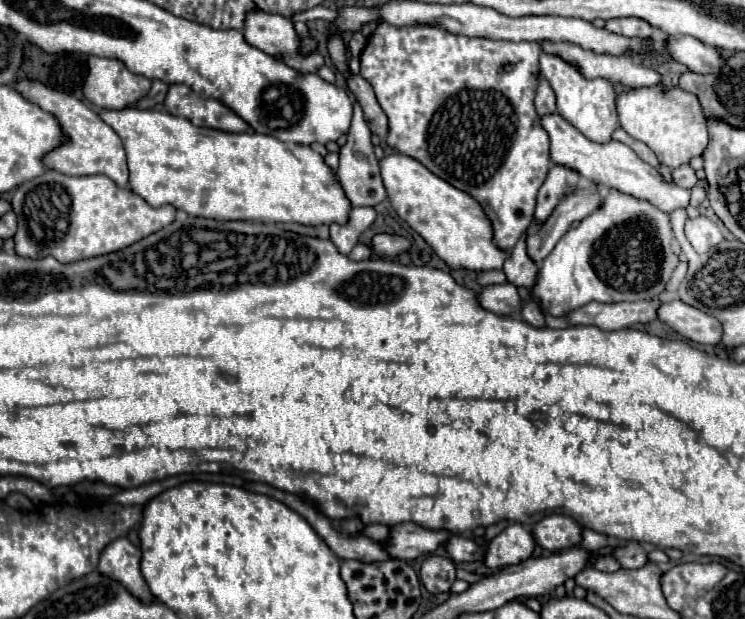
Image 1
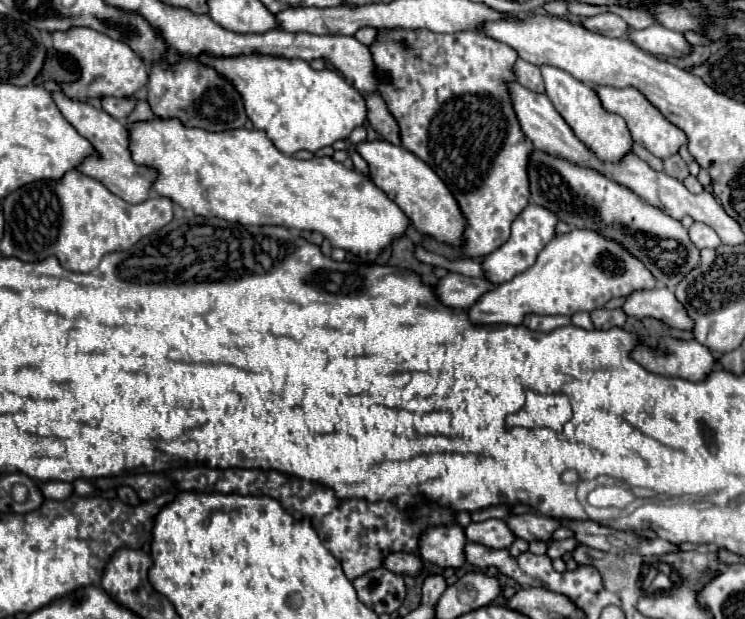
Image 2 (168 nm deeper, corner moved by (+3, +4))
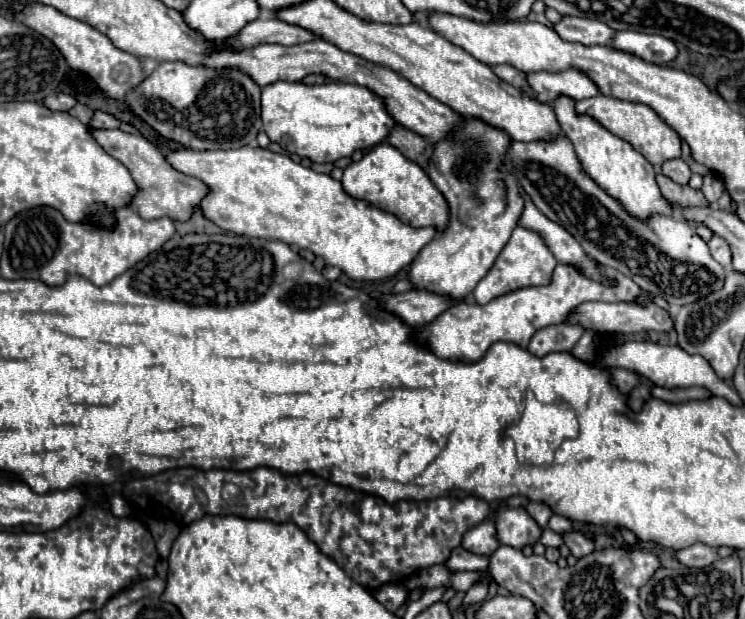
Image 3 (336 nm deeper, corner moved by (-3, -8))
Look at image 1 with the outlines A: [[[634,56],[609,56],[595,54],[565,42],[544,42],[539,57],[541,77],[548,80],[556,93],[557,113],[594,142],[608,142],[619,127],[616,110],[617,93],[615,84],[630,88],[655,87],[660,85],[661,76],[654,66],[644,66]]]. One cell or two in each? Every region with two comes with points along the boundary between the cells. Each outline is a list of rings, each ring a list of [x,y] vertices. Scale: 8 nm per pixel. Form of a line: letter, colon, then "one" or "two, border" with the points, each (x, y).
A: two, border (541, 51), (560, 55), (572, 63), (585, 77), (607, 78), (614, 85)

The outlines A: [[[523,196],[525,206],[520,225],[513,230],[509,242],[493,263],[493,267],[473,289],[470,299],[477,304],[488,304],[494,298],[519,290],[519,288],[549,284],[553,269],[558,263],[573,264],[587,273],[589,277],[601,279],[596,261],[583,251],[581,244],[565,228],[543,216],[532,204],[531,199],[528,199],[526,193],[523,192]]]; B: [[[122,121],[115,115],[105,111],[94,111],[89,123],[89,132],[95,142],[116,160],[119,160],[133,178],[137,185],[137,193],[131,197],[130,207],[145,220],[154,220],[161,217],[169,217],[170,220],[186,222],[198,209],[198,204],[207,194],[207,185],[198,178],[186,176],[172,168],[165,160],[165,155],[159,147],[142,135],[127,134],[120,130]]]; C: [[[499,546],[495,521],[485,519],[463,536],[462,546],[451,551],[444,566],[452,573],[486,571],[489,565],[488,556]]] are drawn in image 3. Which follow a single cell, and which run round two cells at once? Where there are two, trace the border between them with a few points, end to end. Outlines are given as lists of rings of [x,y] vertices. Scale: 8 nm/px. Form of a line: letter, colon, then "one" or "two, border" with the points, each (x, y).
A: two, border (519, 225), (536, 231), (558, 262)
B: two, border (90, 128), (104, 128), (118, 128)
C: two, border (461, 547), (475, 554), (487, 557)

